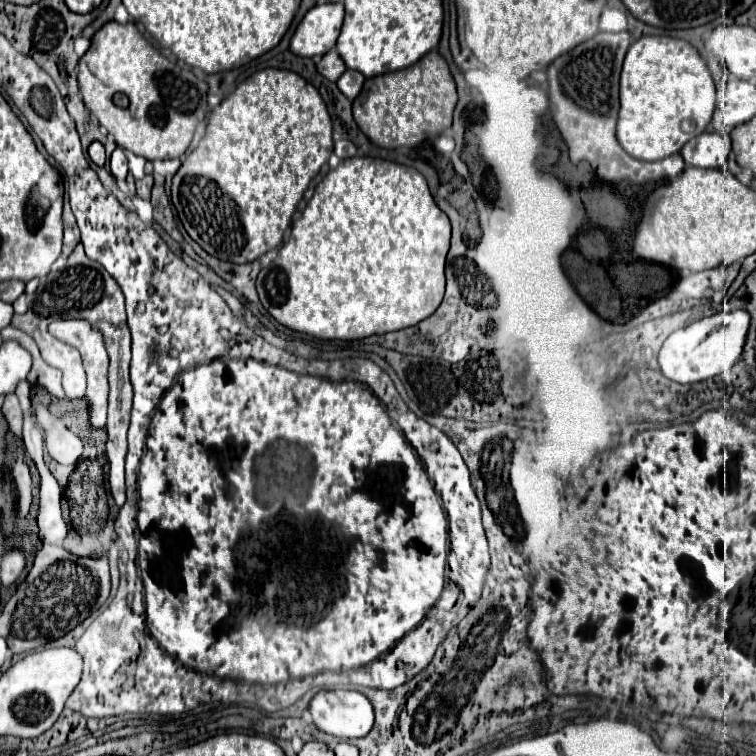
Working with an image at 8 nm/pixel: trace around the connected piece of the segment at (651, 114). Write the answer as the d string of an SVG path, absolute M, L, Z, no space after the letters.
M649 35L637 39L629 47L621 71L621 109L617 121L617 139L629 155L641 161L657 161L679 153L691 137L697 137L705 131L713 117L713 109L715 83L707 63L691 43L667 35Z

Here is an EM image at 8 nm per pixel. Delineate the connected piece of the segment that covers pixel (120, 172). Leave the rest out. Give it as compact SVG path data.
M117 147L111 153L109 165L111 165L111 175L113 177L119 177L119 179L125 179L127 177L127 157L125 157L125 151L121 147Z

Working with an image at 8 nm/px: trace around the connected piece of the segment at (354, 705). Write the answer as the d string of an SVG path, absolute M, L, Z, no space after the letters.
M319 691L311 703L309 713L319 731L351 739L365 737L373 727L373 705L357 691Z

